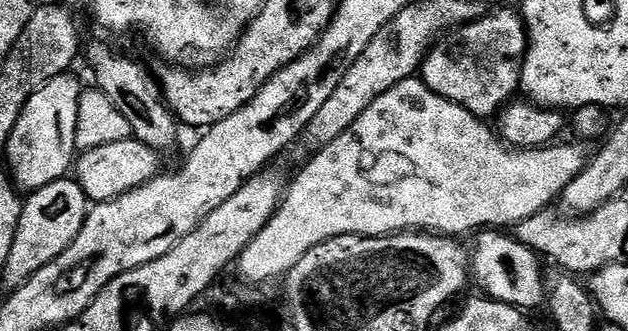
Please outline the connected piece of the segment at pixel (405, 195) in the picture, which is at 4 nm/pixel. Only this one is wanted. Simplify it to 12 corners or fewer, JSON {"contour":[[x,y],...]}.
{"contour":[[412,77],[306,160],[251,285],[342,235],[548,210],[582,142],[509,149]]}

